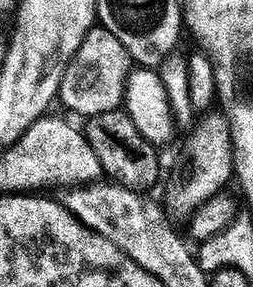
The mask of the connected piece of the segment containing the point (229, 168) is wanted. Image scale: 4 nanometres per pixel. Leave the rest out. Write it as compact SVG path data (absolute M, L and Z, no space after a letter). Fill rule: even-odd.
M211 112L203 119L199 127L191 134L191 139L183 146L183 163L179 166L179 171L171 178L171 187L167 190L167 210L175 218L183 218L189 220L194 216L201 207L209 200L213 200L213 196L224 193L228 189L227 186L232 185L235 178L235 148L231 144L231 127L227 125L226 118L222 113Z

